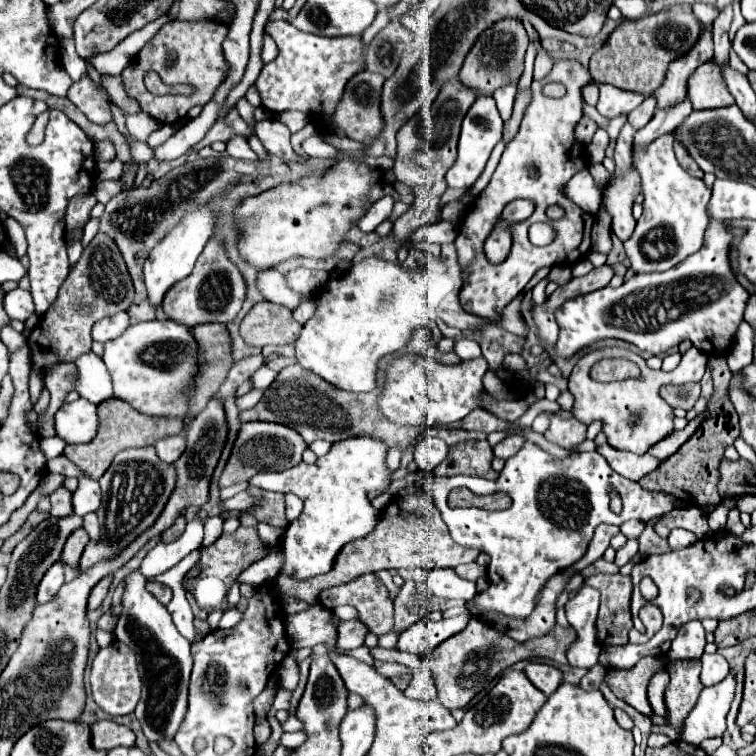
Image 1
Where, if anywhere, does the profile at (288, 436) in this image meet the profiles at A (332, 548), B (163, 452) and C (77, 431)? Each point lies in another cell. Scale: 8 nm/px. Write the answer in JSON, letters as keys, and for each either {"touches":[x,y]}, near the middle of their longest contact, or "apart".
{"A":{"touches":[275,471]},"B":"apart","C":"apart"}

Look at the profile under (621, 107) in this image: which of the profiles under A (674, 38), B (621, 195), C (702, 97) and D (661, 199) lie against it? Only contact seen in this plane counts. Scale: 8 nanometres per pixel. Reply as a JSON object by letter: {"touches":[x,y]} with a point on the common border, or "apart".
{"A":{"touches":[623,88]},"B":"apart","C":"apart","D":"apart"}

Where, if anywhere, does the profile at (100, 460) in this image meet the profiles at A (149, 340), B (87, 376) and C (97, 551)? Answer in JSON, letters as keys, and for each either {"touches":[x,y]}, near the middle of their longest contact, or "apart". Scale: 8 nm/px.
{"A":{"touches":[143,413]},"B":{"touches":[104,400]},"C":{"touches":[113,459]}}

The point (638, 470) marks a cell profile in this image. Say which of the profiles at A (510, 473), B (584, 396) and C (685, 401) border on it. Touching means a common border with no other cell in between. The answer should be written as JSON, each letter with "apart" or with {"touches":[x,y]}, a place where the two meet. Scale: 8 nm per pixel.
{"A":{"touches":[613,469]},"B":{"touches":[625,450]},"C":"apart"}

